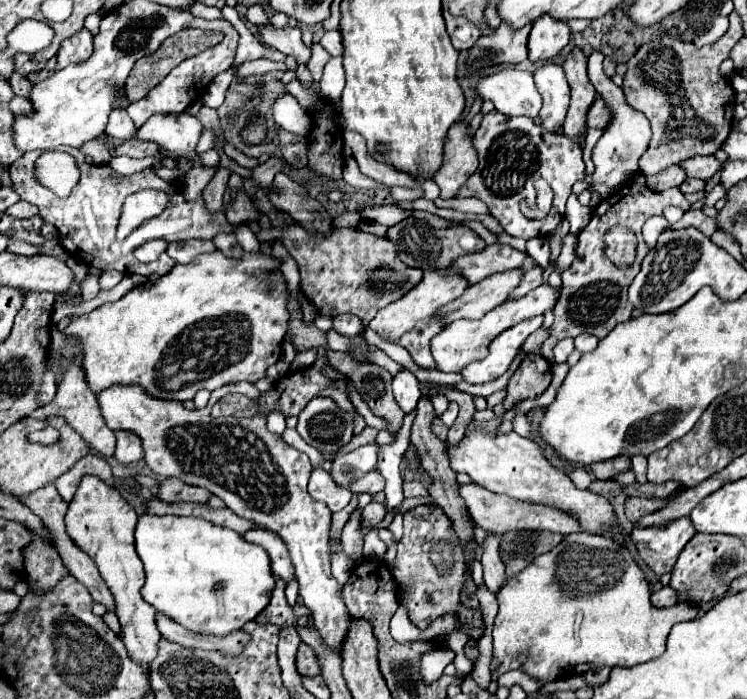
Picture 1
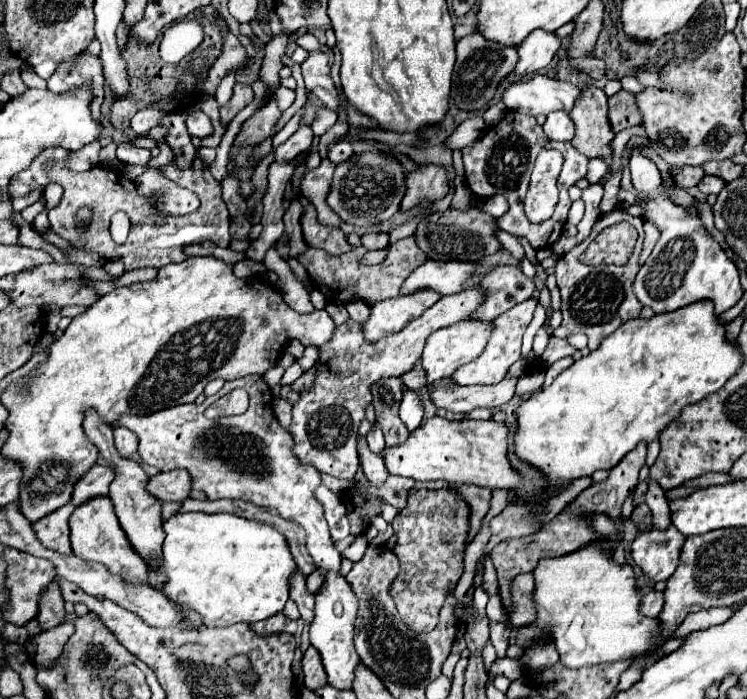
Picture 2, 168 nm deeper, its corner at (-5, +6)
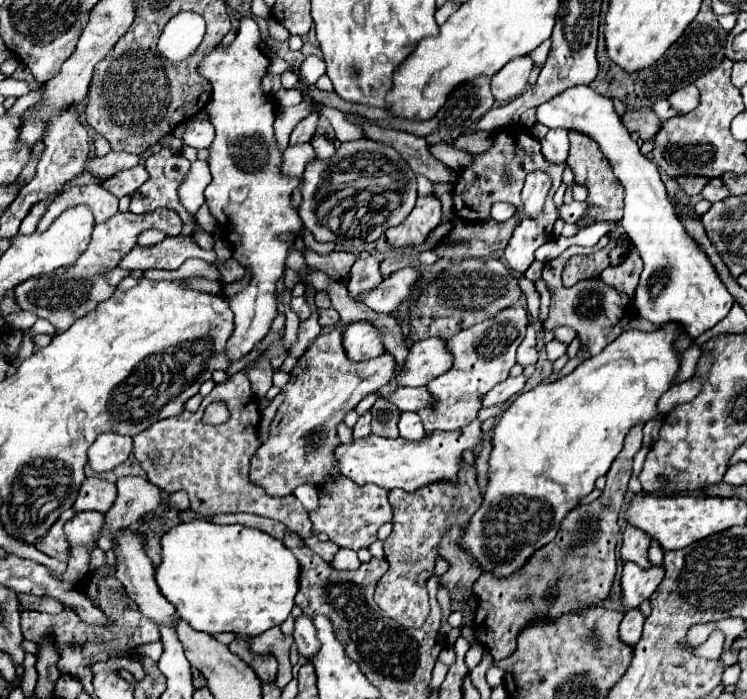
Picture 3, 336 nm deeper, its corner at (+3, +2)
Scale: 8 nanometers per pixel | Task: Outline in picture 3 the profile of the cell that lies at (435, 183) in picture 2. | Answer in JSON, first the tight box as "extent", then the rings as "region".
{"extent":[384,195,442,247],"region":[[[422,195],[416,199],[410,215],[398,225],[390,227],[384,235],[392,247],[416,245],[426,239],[426,235],[440,223],[442,211],[436,195]]]}

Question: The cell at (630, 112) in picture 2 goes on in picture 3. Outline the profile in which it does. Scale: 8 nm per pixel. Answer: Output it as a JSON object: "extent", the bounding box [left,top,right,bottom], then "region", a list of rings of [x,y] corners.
{"extent":[622,107,660,141],"region":[[[630,107],[626,109],[626,113],[622,115],[622,123],[630,133],[638,133],[642,141],[650,141],[654,139],[658,127],[660,127],[660,119],[654,115],[652,109],[642,109],[642,111],[630,111]]]}

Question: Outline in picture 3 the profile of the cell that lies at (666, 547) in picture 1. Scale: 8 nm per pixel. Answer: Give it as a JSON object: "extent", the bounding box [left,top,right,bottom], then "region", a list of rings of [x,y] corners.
{"extent":[622,561,664,607],"region":[[[626,561],[622,571],[622,593],[624,593],[624,607],[638,607],[644,599],[648,599],[660,581],[664,579],[664,567],[650,565],[648,569],[638,567],[636,563]]]}

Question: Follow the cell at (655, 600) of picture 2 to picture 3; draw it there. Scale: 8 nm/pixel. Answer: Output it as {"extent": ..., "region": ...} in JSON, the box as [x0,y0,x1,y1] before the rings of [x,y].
{"extent":[620,609,646,645],"region":[[[630,609],[624,613],[624,619],[620,623],[620,639],[628,645],[636,645],[642,635],[642,625],[646,617],[640,613],[640,609]]]}

